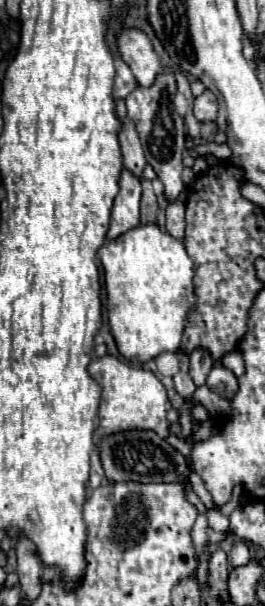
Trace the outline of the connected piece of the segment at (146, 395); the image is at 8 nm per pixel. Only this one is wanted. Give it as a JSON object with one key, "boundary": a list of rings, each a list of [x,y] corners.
{"boundary":[[[107,354],[103,358],[95,358],[89,364],[89,374],[101,386],[101,400],[99,400],[99,426],[97,434],[113,434],[117,430],[153,430],[161,438],[169,434],[169,422],[165,420],[167,414],[167,390],[159,382],[159,378],[145,368],[133,368],[119,358]]]}

